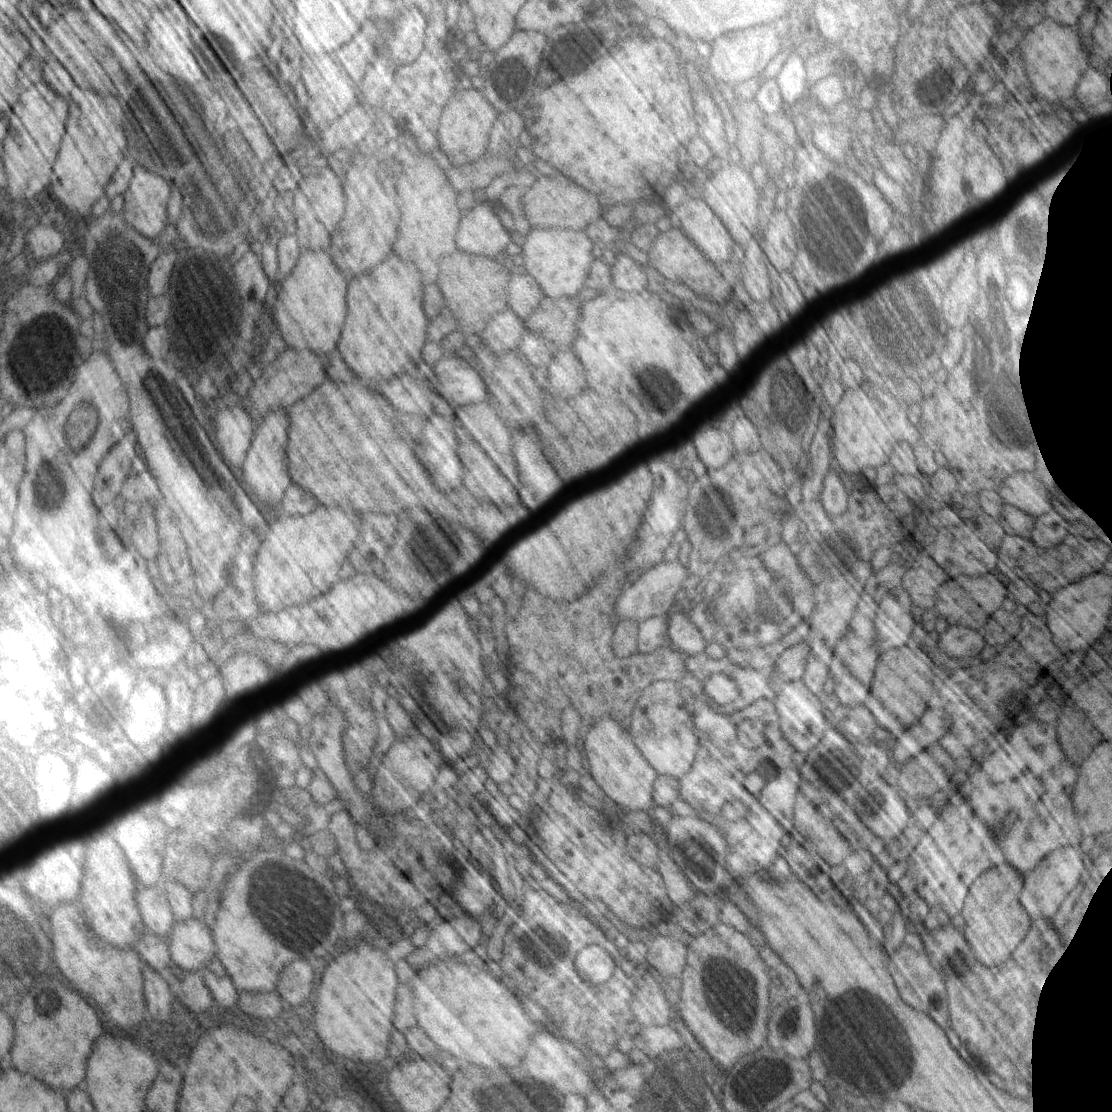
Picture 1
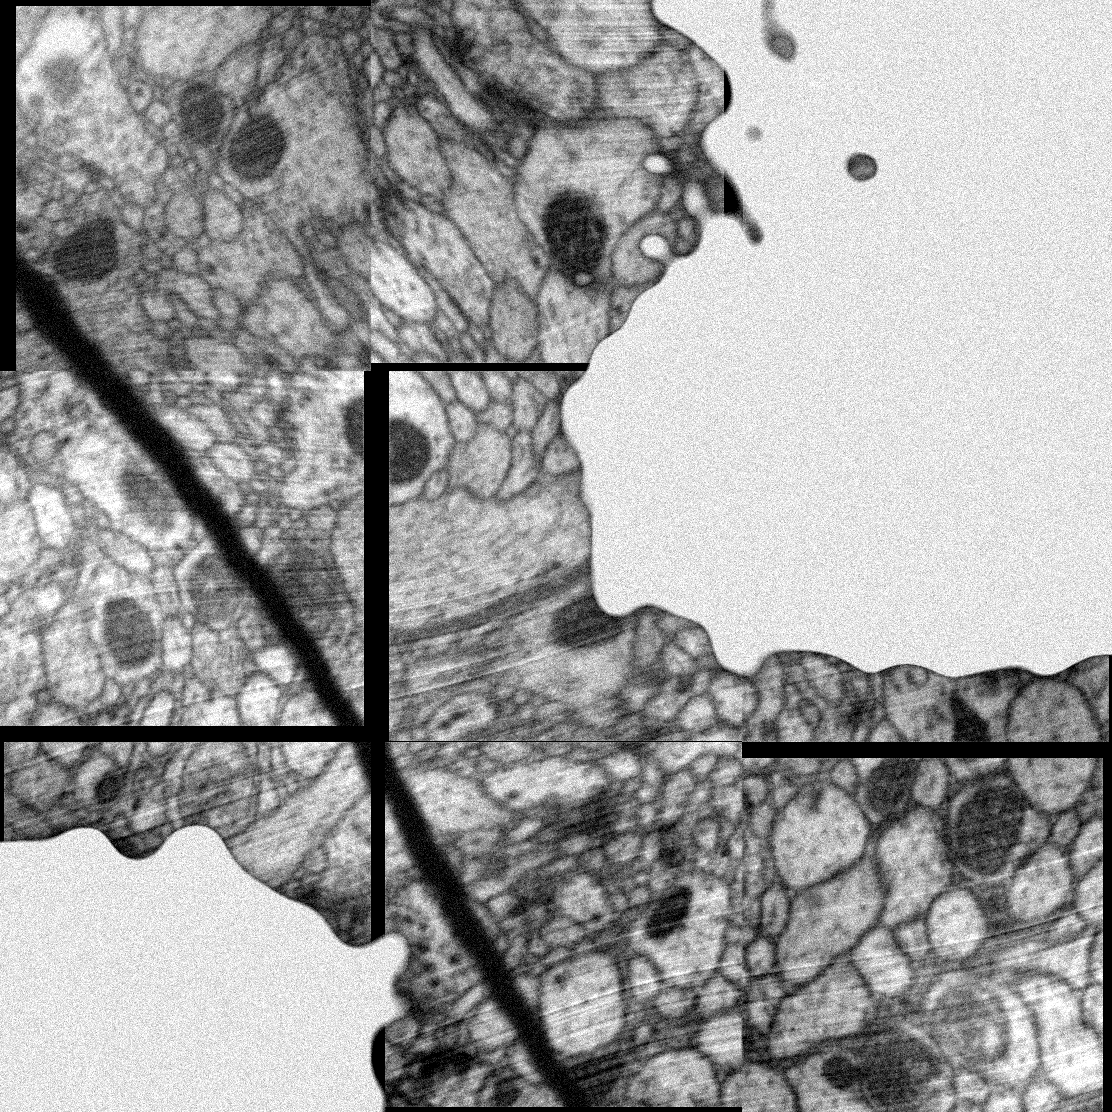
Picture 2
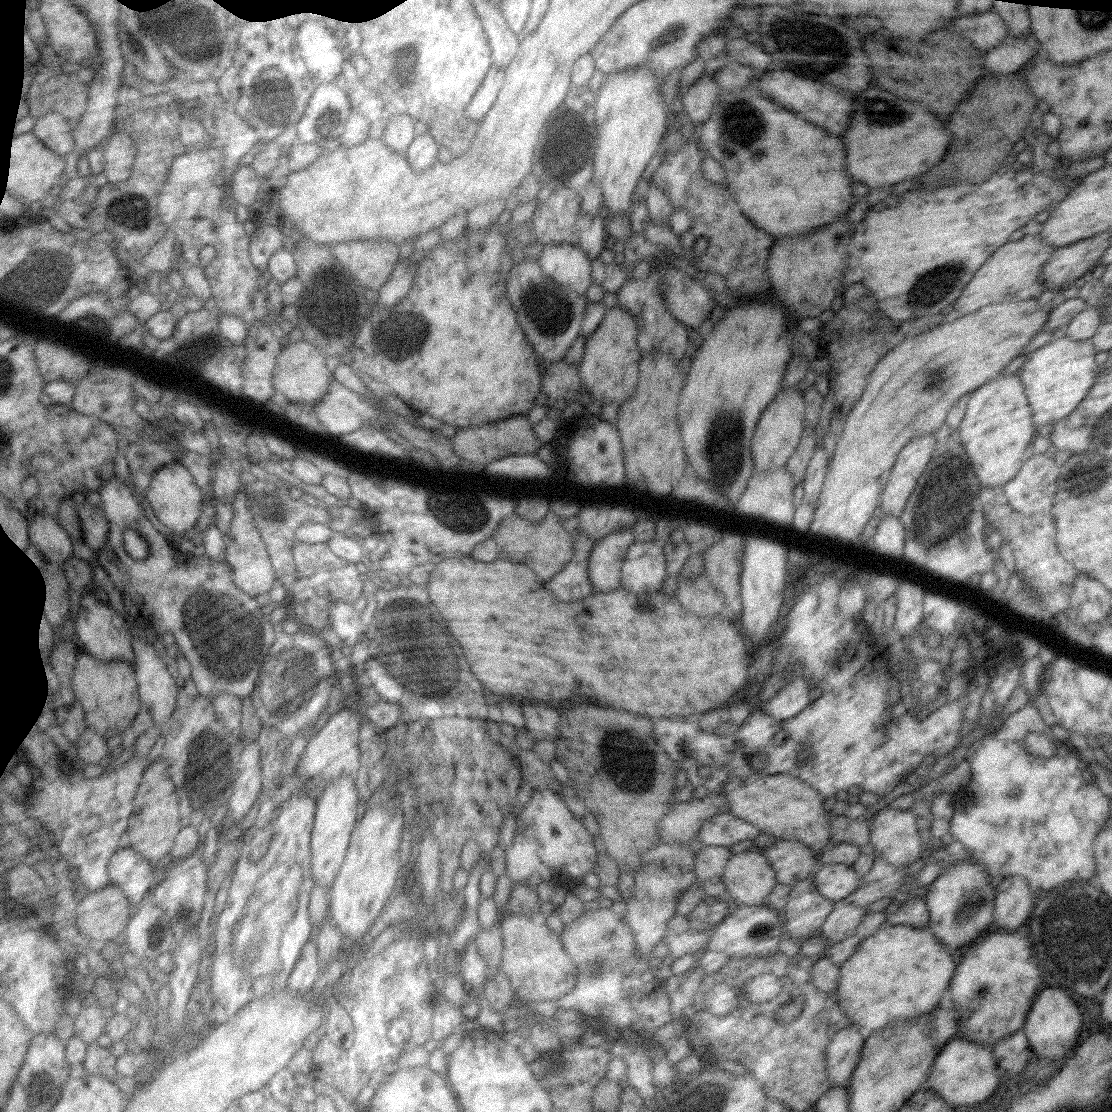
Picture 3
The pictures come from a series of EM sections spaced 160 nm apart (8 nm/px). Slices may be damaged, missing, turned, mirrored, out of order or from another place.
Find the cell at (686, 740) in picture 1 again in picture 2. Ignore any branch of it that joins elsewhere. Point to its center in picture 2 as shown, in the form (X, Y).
(257, 703)

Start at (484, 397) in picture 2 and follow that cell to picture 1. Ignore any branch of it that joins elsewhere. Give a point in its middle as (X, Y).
(524, 290)

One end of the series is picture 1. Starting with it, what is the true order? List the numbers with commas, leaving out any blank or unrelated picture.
1, 3, 2

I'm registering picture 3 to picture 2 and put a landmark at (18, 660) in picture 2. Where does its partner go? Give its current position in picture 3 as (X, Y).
(111, 808)

